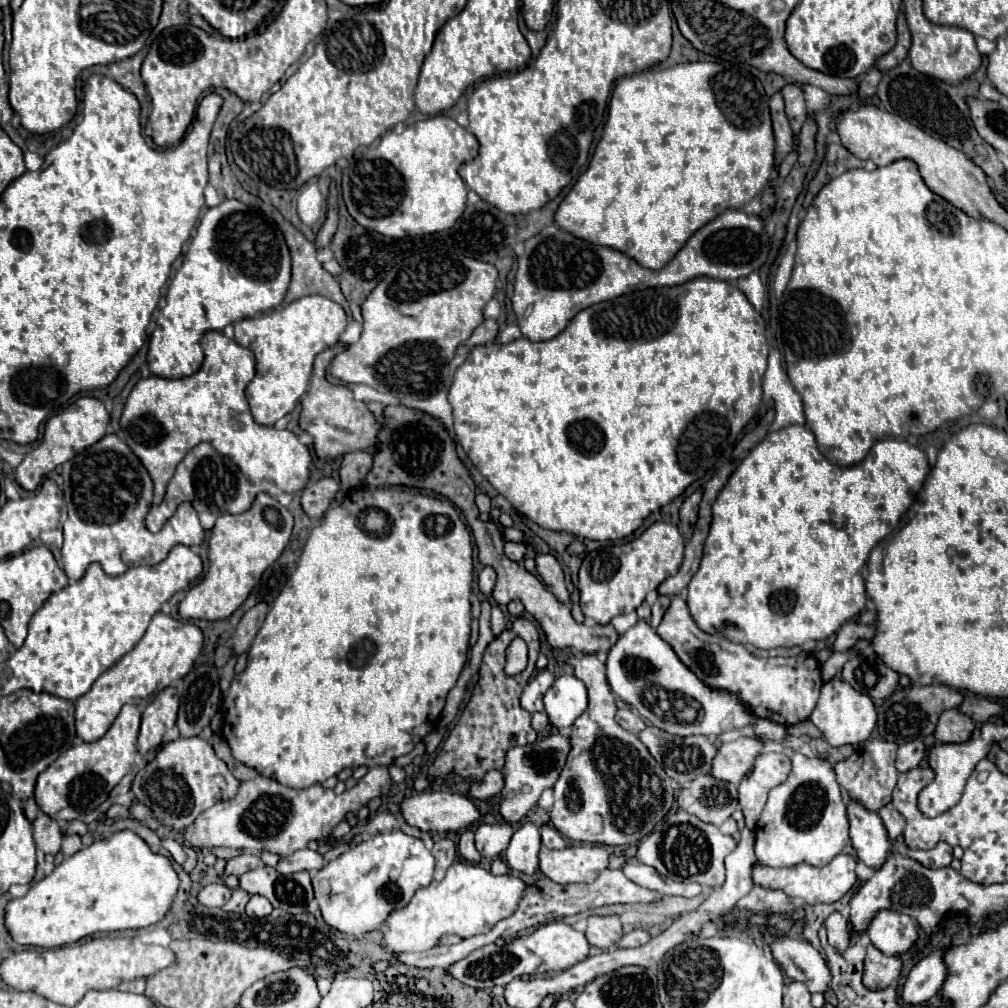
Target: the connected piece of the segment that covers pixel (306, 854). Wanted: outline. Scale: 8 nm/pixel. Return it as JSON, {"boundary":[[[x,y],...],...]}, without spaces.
{"boundary":[[[311,848],[297,850],[295,854],[283,858],[277,864],[277,870],[281,874],[293,874],[293,872],[303,872],[303,870],[321,870],[321,868],[323,868],[323,856]]]}

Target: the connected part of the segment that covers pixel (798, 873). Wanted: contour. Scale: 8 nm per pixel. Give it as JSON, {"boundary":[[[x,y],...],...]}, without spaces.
{"boundary":[[[839,854],[835,856],[827,866],[817,868],[811,864],[797,864],[791,868],[769,868],[769,866],[755,866],[753,868],[753,880],[755,884],[763,888],[781,888],[789,898],[801,900],[805,904],[817,904],[817,902],[837,902],[843,898],[851,886],[857,880],[855,874],[857,858],[851,854]]]}

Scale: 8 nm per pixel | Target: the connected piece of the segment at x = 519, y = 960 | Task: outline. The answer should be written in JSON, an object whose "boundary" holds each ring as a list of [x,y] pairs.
{"boundary":[[[547,922],[539,926],[533,934],[521,936],[505,946],[487,944],[475,952],[471,952],[467,958],[459,960],[449,968],[449,974],[461,980],[467,986],[473,988],[493,988],[497,984],[505,986],[513,978],[519,978],[521,974],[541,974],[549,970],[567,970],[573,964],[585,960],[589,956],[589,942],[585,940],[585,932],[575,930],[567,922]]]}

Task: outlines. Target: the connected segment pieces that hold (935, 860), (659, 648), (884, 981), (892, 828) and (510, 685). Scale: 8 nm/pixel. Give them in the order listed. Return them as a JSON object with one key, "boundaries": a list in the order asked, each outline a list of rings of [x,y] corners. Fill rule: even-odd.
{"boundaries":[[[[939,842],[935,848],[931,850],[905,850],[905,854],[917,862],[921,862],[925,868],[931,868],[931,870],[939,870],[939,868],[945,868],[951,864],[953,860],[953,848],[945,842]]],[[[643,620],[621,634],[617,644],[609,650],[607,680],[611,690],[629,702],[629,706],[635,708],[649,724],[673,736],[719,736],[723,732],[753,726],[757,722],[757,716],[745,708],[745,702],[735,692],[721,692],[719,688],[709,688],[709,684],[697,680],[695,672],[685,668],[673,648],[669,648],[669,644],[657,636],[655,628]],[[645,694],[651,694],[653,700],[645,698]],[[663,696],[669,700],[669,710],[657,710]]],[[[873,944],[867,948],[865,958],[865,974],[863,984],[871,990],[885,988],[893,984],[901,974],[901,960],[899,956],[887,956],[881,950],[877,950]]],[[[887,804],[885,808],[881,808],[879,816],[881,816],[881,820],[883,820],[885,828],[887,828],[889,838],[895,840],[903,832],[903,828],[905,828],[905,818],[891,804]]],[[[513,622],[511,630],[505,630],[499,634],[485,650],[483,662],[479,668],[479,680],[475,684],[475,690],[471,694],[471,700],[467,708],[463,710],[457,726],[451,730],[449,738],[445,740],[441,752],[437,754],[433,766],[429,768],[431,776],[445,776],[445,774],[459,774],[463,778],[471,780],[481,780],[485,772],[503,768],[505,764],[505,752],[513,746],[525,746],[533,744],[537,740],[537,732],[531,728],[531,714],[527,714],[519,706],[519,694],[523,692],[525,684],[529,682],[533,670],[535,670],[535,660],[539,654],[539,634],[533,624],[517,624]],[[521,636],[527,646],[529,646],[529,664],[527,668],[517,674],[517,676],[505,676],[503,666],[505,666],[505,648],[509,642]]]]}

